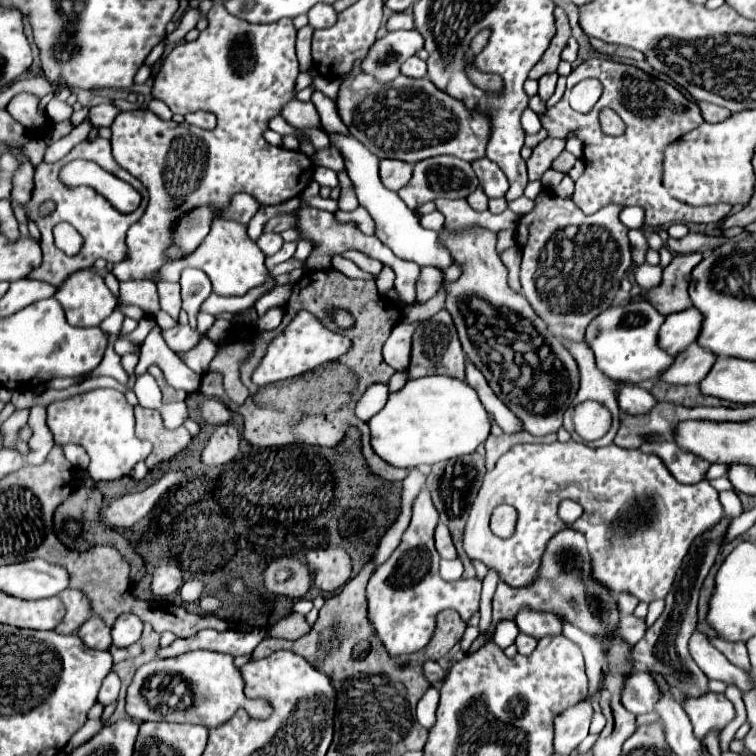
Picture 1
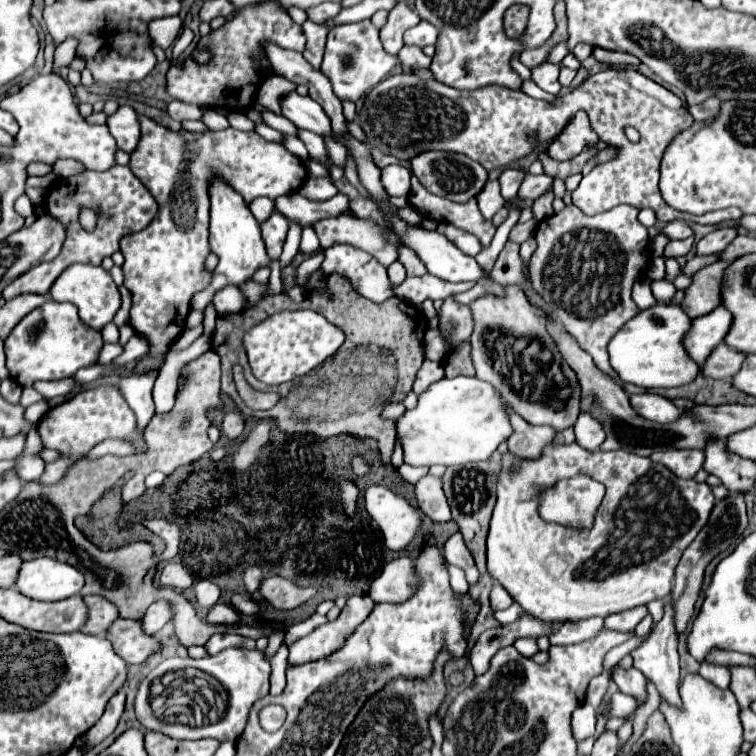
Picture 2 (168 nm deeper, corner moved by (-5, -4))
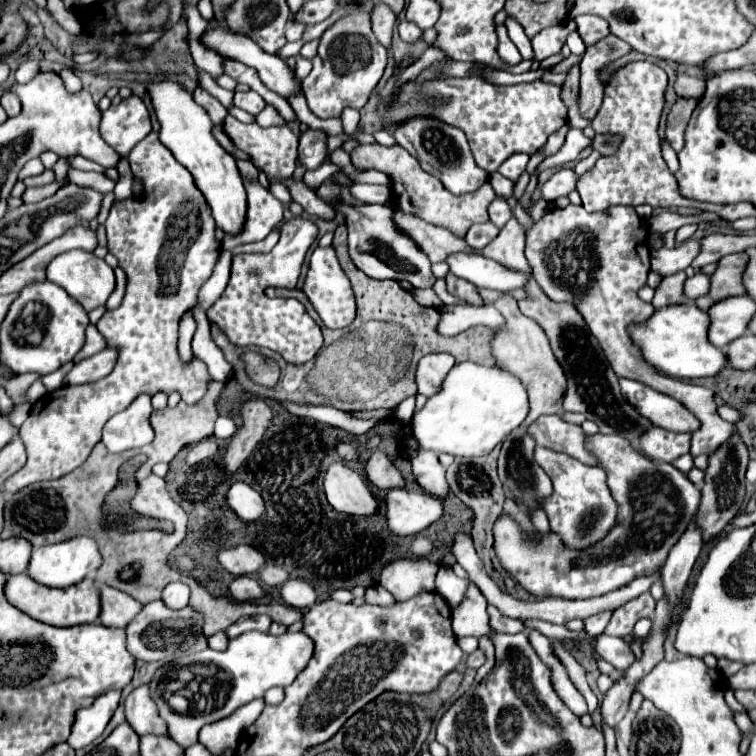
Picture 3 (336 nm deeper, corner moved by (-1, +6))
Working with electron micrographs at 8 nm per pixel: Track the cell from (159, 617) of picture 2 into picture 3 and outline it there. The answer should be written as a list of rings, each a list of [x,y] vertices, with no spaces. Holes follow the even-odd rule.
[[[174,582],[174,584],[168,584],[164,590],[162,590],[162,602],[172,608],[172,610],[180,610],[188,604],[188,596],[190,596],[190,590],[188,586],[184,586],[182,582]]]

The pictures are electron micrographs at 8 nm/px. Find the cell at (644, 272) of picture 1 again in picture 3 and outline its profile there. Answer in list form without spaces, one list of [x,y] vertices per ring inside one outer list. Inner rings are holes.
[[[696,272],[692,278],[686,280],[686,284],[684,284],[684,296],[688,300],[696,300],[698,296],[702,296],[702,294],[708,292],[708,286],[710,286],[710,278],[704,276],[704,274],[700,274],[700,272]]]

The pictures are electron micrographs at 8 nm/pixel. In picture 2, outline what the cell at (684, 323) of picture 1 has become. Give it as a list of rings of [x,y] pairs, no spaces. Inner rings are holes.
[[[718,306],[712,314],[696,318],[692,322],[692,330],[688,332],[688,336],[684,340],[684,346],[686,346],[688,354],[698,364],[704,364],[708,354],[712,354],[712,350],[728,334],[730,324],[732,324],[732,314],[724,306]]]

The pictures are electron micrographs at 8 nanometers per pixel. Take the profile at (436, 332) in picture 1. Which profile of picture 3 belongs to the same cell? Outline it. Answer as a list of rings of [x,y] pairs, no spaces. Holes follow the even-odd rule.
[[[446,274],[446,284],[448,284],[448,292],[468,304],[482,304],[482,298],[476,292],[476,286],[472,286],[472,282],[456,278],[454,274]]]

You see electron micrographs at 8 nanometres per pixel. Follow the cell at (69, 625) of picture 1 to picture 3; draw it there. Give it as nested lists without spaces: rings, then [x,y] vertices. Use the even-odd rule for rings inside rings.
[[[100,586],[100,616],[98,622],[108,628],[124,628],[138,612],[140,602],[136,602],[132,596],[110,588]]]

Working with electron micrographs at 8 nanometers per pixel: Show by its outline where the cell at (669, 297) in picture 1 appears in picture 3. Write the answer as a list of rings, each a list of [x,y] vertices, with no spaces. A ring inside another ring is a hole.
[[[744,252],[724,256],[718,262],[714,274],[710,276],[710,290],[708,290],[708,294],[696,298],[694,304],[700,310],[708,310],[718,300],[724,300],[728,296],[744,294],[744,286],[740,282],[740,274],[744,272],[744,262],[748,262],[748,256]]]

